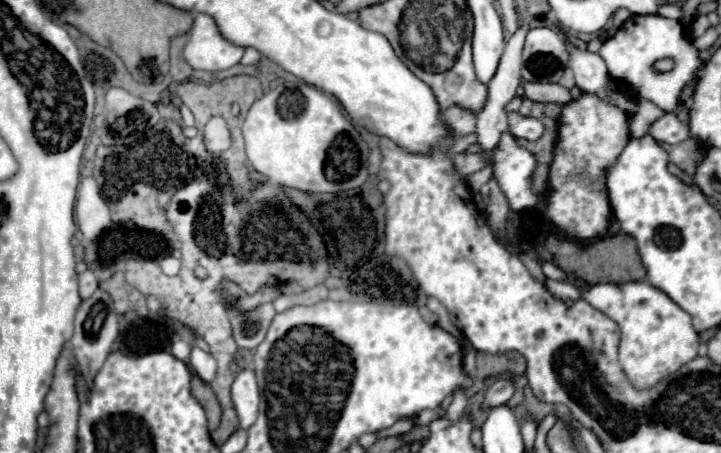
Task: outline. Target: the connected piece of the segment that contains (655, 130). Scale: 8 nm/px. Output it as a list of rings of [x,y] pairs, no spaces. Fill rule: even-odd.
[[[666,112],[662,118],[658,118],[658,120],[652,124],[650,134],[652,134],[658,142],[678,144],[678,142],[690,138],[690,126],[684,124],[684,122],[680,122],[674,112]]]

